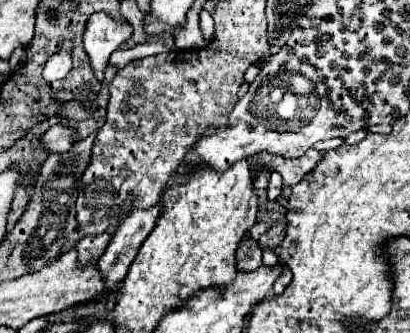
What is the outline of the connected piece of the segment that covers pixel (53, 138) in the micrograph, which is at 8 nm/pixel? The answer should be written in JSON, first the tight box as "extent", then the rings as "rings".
{"extent":[42,124,74,154],"rings":[[[56,124],[56,126],[52,126],[52,128],[44,134],[42,144],[44,144],[46,148],[50,148],[50,152],[54,152],[54,154],[64,154],[64,152],[68,152],[68,150],[74,146],[74,144],[72,144],[72,134],[74,134],[72,128]]]}

